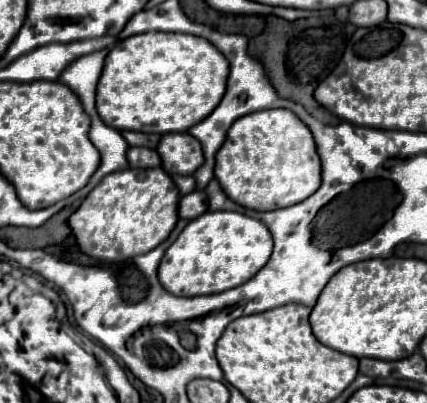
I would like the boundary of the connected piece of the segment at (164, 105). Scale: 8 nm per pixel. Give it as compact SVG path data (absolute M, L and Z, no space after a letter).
M142 33L110 49L98 81L96 109L106 125L120 131L182 133L218 107L226 79L228 61L210 41L184 33Z

